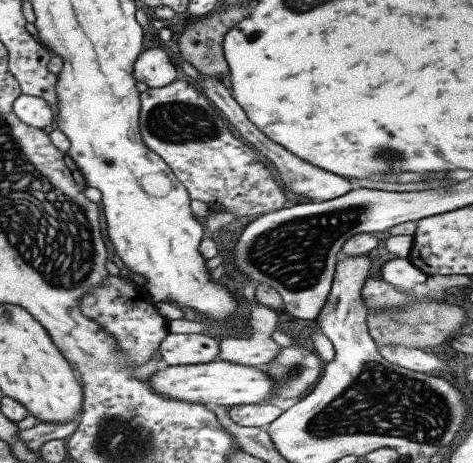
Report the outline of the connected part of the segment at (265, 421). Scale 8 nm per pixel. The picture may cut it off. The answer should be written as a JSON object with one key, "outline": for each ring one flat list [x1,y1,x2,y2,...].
{"outline":[[269,402,232,406,229,418,238,426,266,428,282,410]]}

